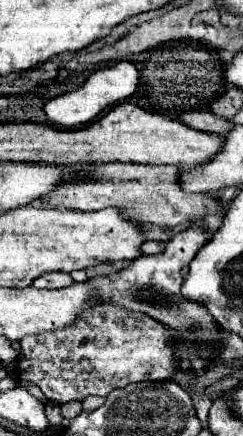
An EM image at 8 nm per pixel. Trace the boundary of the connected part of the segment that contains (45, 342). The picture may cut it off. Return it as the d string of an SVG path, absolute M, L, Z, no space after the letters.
M99 304L85 310L73 326L25 336L21 340L17 362L21 370L19 384L25 386L31 382L41 388L49 400L65 404L71 400L83 400L91 394L107 396L111 390L133 382L165 380L177 370L169 334L169 328L147 314Z

